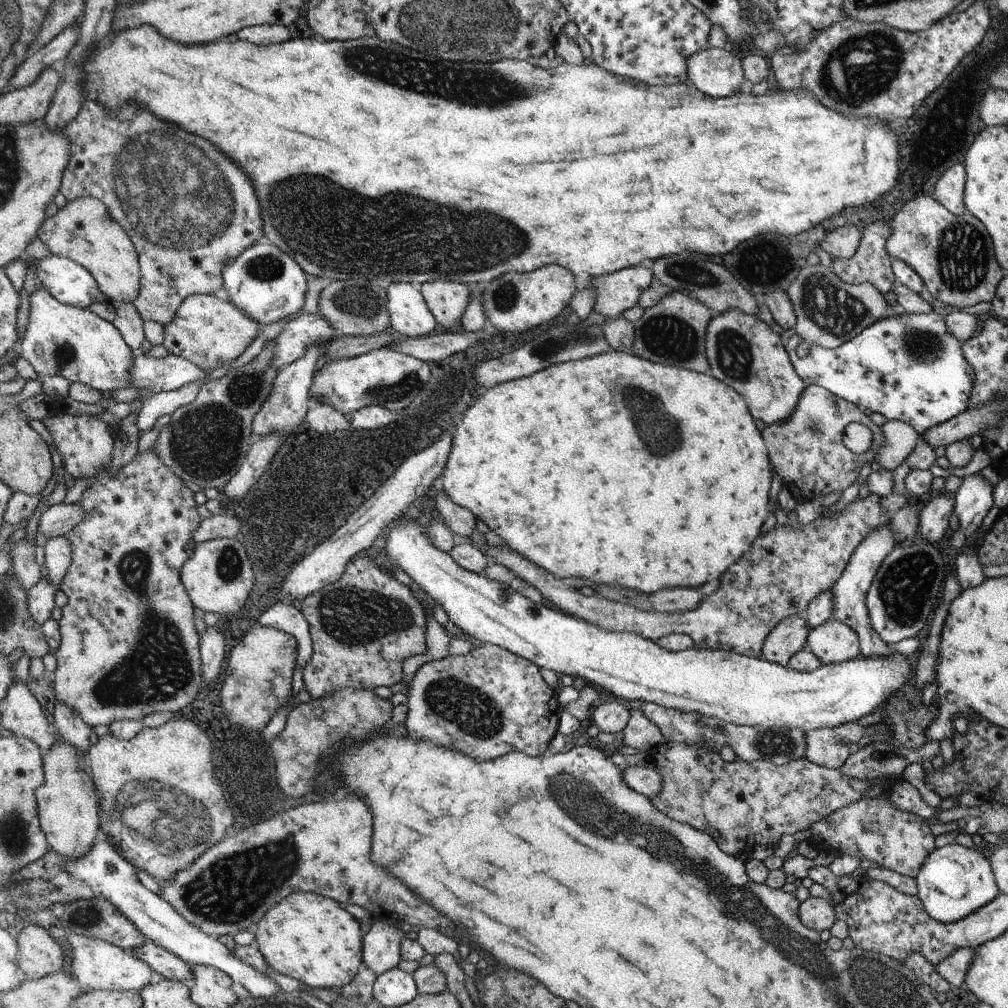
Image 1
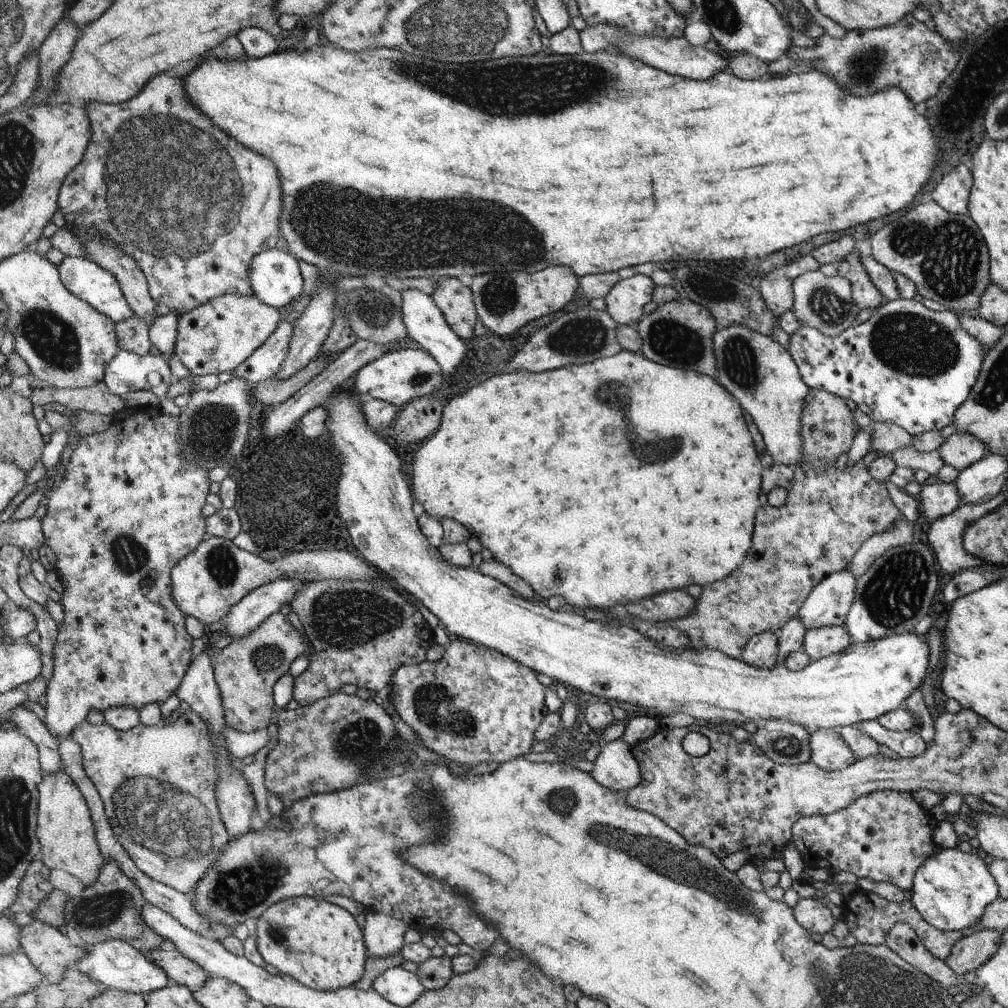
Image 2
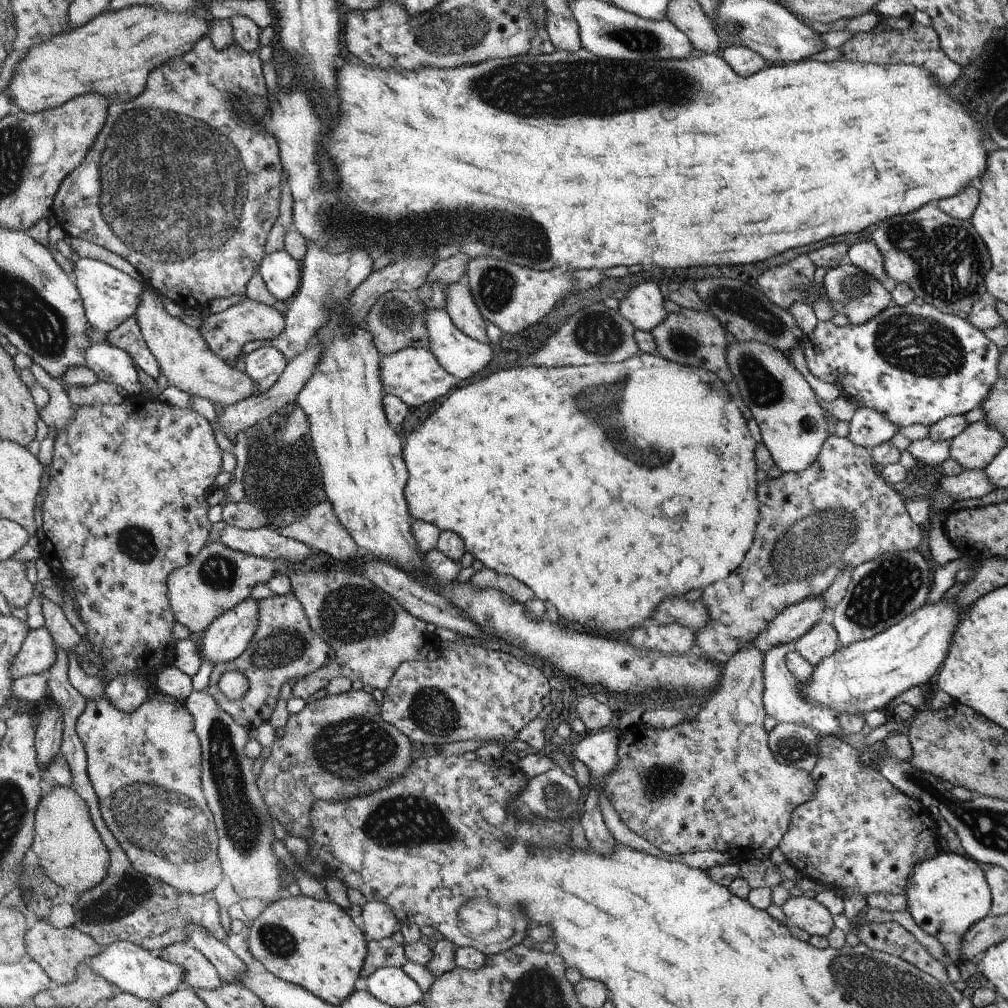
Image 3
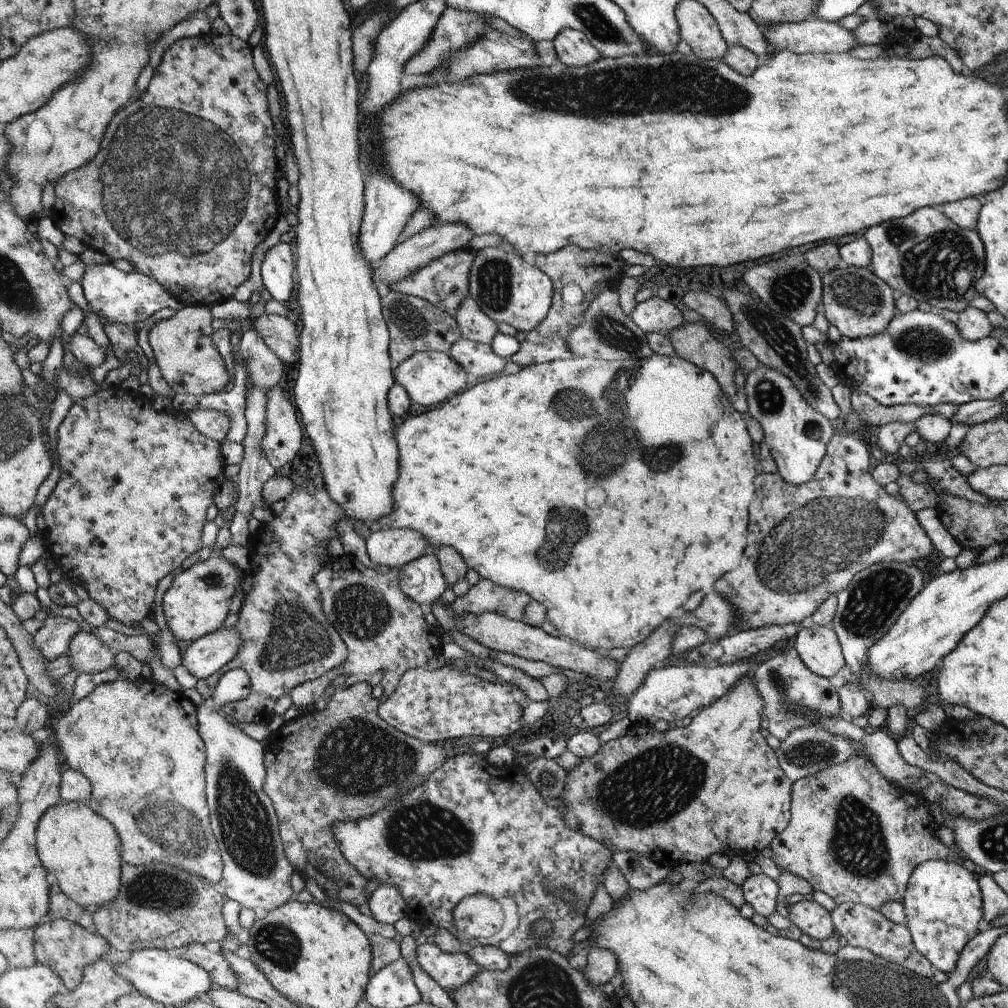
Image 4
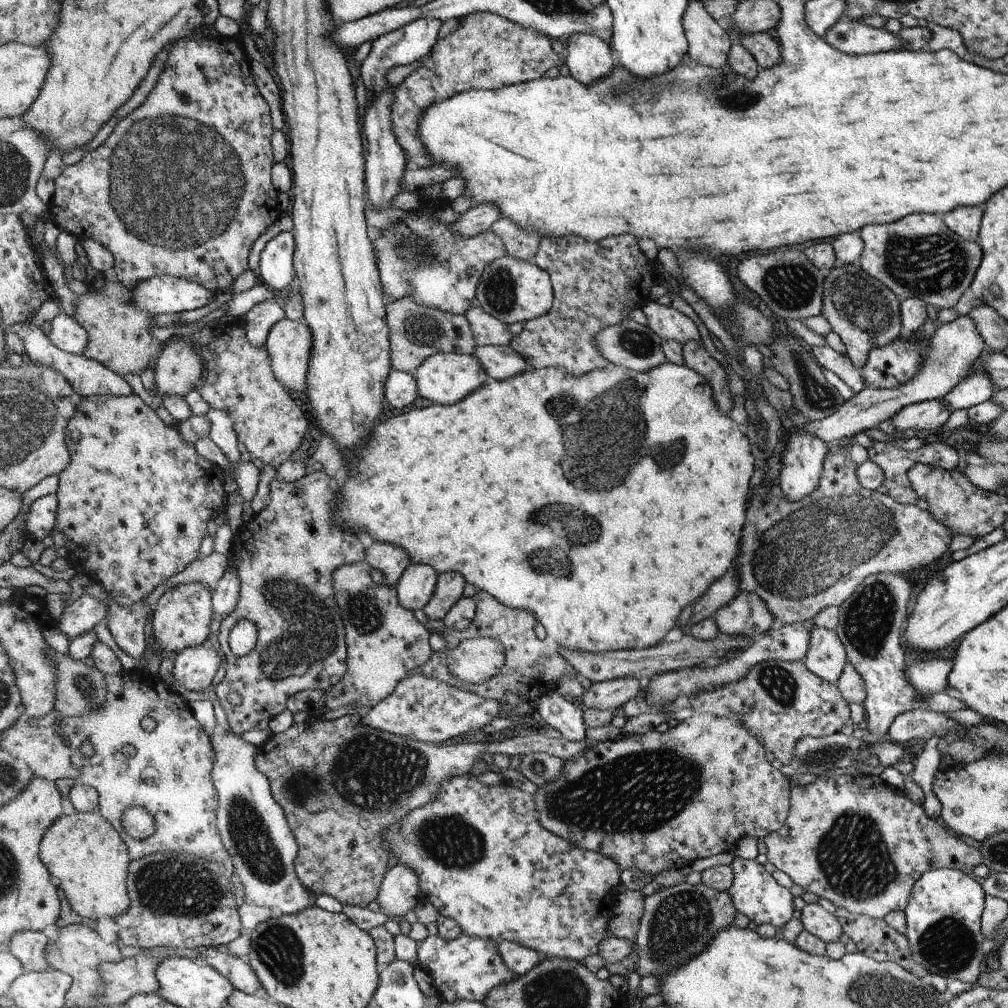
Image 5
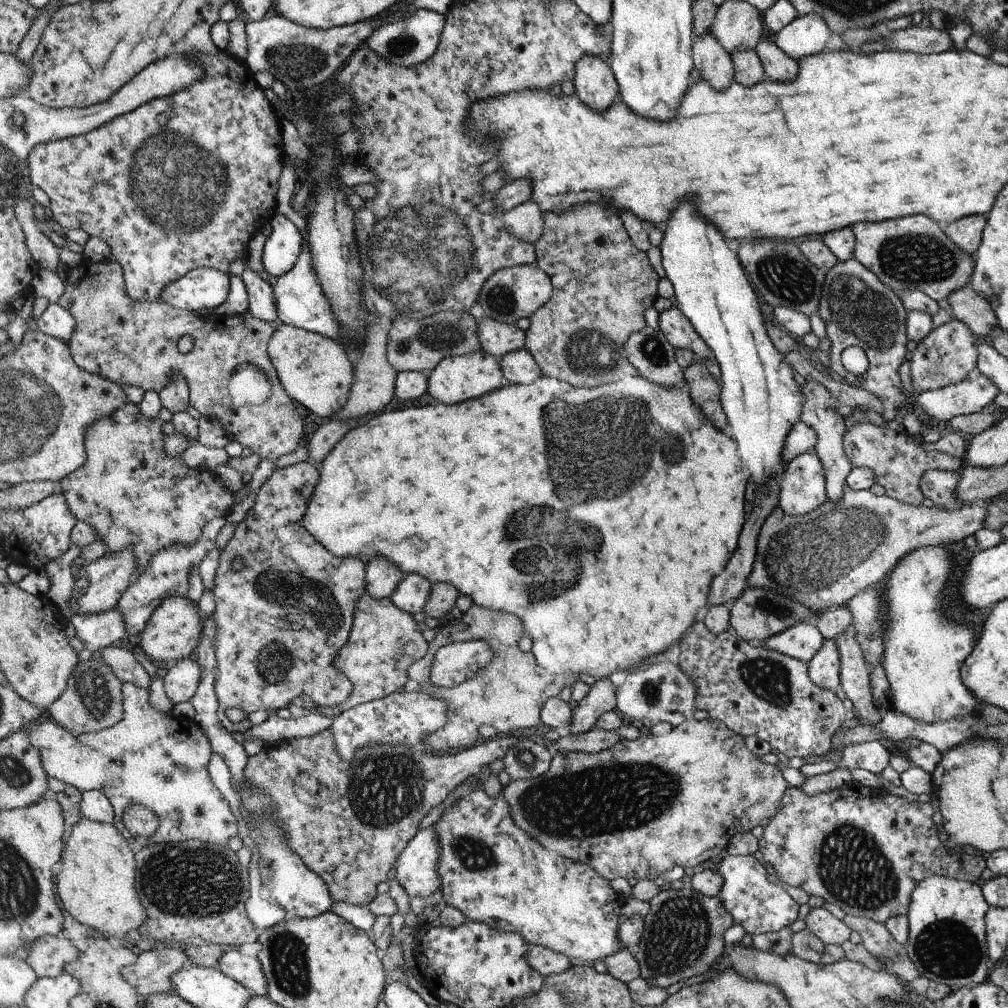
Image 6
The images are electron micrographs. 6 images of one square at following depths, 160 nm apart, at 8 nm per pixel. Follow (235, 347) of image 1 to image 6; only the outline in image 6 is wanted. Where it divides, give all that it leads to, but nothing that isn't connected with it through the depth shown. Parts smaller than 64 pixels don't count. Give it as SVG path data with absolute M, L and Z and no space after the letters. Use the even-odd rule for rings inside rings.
M280 323L274 329L269 354L284 390L310 412L325 420L331 418L346 404L353 381L353 359L340 343L329 336L325 337L286 323Z

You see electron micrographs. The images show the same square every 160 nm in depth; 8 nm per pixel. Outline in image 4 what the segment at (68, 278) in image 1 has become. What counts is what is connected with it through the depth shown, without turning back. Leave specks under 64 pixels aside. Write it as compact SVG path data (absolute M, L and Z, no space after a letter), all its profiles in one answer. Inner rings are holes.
M112 262L96 265L85 265L84 275L80 282L87 304L99 316L102 324L118 322L142 323L154 312L170 307L176 311L185 305L172 292L166 290L156 279L138 271L124 272L115 267Z

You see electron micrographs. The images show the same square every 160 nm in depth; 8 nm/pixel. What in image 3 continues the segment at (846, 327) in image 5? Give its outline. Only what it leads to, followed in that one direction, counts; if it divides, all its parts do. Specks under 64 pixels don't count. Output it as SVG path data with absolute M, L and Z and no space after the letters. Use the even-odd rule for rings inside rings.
M847 261L842 262L836 268L828 269L823 284L834 310L845 314L853 325L862 325L863 322L872 320L884 309L894 304L889 285L882 284L867 271Z

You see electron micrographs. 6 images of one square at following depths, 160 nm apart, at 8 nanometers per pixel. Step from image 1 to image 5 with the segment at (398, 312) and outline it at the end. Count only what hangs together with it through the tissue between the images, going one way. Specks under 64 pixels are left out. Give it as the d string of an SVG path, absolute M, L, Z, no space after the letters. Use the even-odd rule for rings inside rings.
M477 345L472 355L478 358L486 370L487 376L492 380L512 378L527 368L526 360L510 345Z

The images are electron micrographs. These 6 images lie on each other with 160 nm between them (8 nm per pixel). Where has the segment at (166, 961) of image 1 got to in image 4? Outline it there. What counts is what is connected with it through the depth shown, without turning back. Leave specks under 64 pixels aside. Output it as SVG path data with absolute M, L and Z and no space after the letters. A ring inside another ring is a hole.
M191 943L188 951L181 955L196 963L211 976L211 980L225 986L226 989L238 990L238 978L230 963L220 954L211 952L202 943Z

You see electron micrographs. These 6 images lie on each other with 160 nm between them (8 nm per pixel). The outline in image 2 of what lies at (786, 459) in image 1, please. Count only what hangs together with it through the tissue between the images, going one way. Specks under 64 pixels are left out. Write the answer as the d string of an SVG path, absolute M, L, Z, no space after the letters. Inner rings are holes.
M811 389L803 414L805 462L814 464L816 468L826 468L830 462L835 463L838 456L849 453L854 430L858 430L858 424L854 421L852 405L826 390Z

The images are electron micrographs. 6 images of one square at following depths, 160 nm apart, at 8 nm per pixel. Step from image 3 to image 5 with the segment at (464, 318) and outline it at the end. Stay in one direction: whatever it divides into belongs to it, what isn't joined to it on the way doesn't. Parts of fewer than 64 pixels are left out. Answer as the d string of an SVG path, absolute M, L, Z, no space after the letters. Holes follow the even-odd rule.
M475 303L466 312L471 330L475 335L475 342L478 346L509 345L514 336L508 330L508 324L488 314L479 304Z

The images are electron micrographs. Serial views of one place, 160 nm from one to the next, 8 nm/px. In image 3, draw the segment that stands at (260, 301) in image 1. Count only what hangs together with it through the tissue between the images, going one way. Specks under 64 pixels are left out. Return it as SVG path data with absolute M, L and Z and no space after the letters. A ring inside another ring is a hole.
M286 250L264 257L259 272L270 294L277 300L288 300L298 292L301 283L300 264Z

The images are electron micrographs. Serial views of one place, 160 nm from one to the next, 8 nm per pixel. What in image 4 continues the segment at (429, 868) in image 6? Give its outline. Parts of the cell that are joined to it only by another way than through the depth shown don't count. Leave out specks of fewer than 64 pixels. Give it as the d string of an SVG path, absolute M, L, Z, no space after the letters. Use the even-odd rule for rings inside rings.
M384 884L378 887L368 901L370 912L382 924L394 924L406 916L406 902L397 887Z

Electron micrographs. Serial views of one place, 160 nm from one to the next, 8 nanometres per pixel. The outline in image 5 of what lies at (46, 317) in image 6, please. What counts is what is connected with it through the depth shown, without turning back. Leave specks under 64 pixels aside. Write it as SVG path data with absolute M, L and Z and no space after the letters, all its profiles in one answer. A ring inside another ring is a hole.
M61 312L56 318L51 320L52 331L47 336L54 346L67 353L82 355L87 349L87 330L80 326L74 318Z

